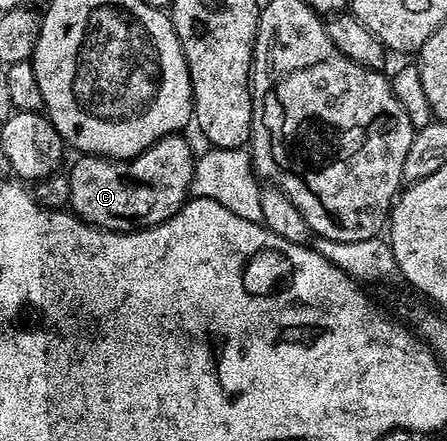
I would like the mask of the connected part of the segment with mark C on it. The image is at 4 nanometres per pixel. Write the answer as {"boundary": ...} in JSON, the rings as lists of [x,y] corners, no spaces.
{"boundary":[[[172,134],[169,136],[162,136],[160,140],[152,148],[146,148],[140,156],[134,156],[132,160],[126,162],[116,162],[110,158],[104,158],[102,156],[92,156],[90,154],[80,155],[79,161],[72,166],[71,172],[66,173],[67,181],[69,182],[69,190],[67,191],[67,203],[70,211],[74,215],[78,216],[80,220],[84,220],[85,223],[91,225],[92,228],[98,228],[100,230],[106,230],[108,232],[130,232],[132,230],[138,230],[140,228],[154,228],[156,224],[164,224],[169,217],[173,214],[177,214],[180,208],[187,203],[189,199],[189,193],[191,191],[191,175],[195,169],[196,157],[191,156],[191,148],[182,140],[182,135]]]}

